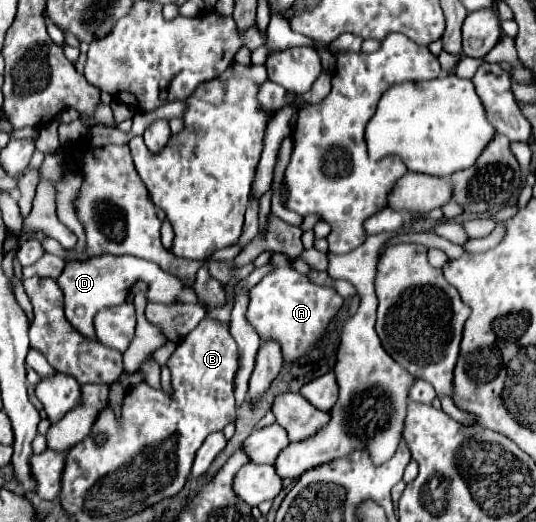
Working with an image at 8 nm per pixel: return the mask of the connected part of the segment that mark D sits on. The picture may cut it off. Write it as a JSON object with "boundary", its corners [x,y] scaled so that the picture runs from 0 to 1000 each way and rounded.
{"boundary":[[[179,490],[168,498],[142,498],[142,502],[123,502],[116,525],[104,533],[112,556],[119,559],[119,598],[123,613],[164,651],[175,648],[175,628],[172,628],[172,609],[187,590],[198,586],[216,586],[228,582],[239,567],[239,556],[254,544],[254,536],[269,536],[280,552],[272,559],[278,579],[321,582],[321,579],[366,579],[366,563],[354,552],[343,552],[336,536],[328,536],[321,525],[310,525],[299,517],[295,506],[284,506],[280,498],[265,498],[254,490]]]}

